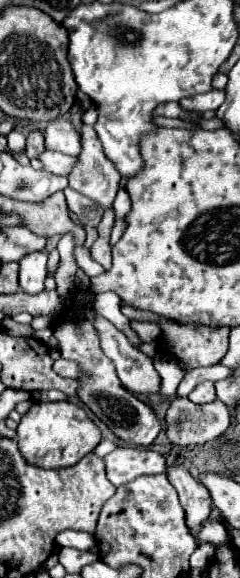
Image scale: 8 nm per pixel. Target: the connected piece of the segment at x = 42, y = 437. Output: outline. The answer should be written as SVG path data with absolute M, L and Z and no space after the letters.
M37 401L31 405L31 409L21 417L17 427L17 443L19 451L25 457L27 463L37 467L71 467L81 457L91 453L101 441L99 427L87 417L87 413L71 403L71 401Z

